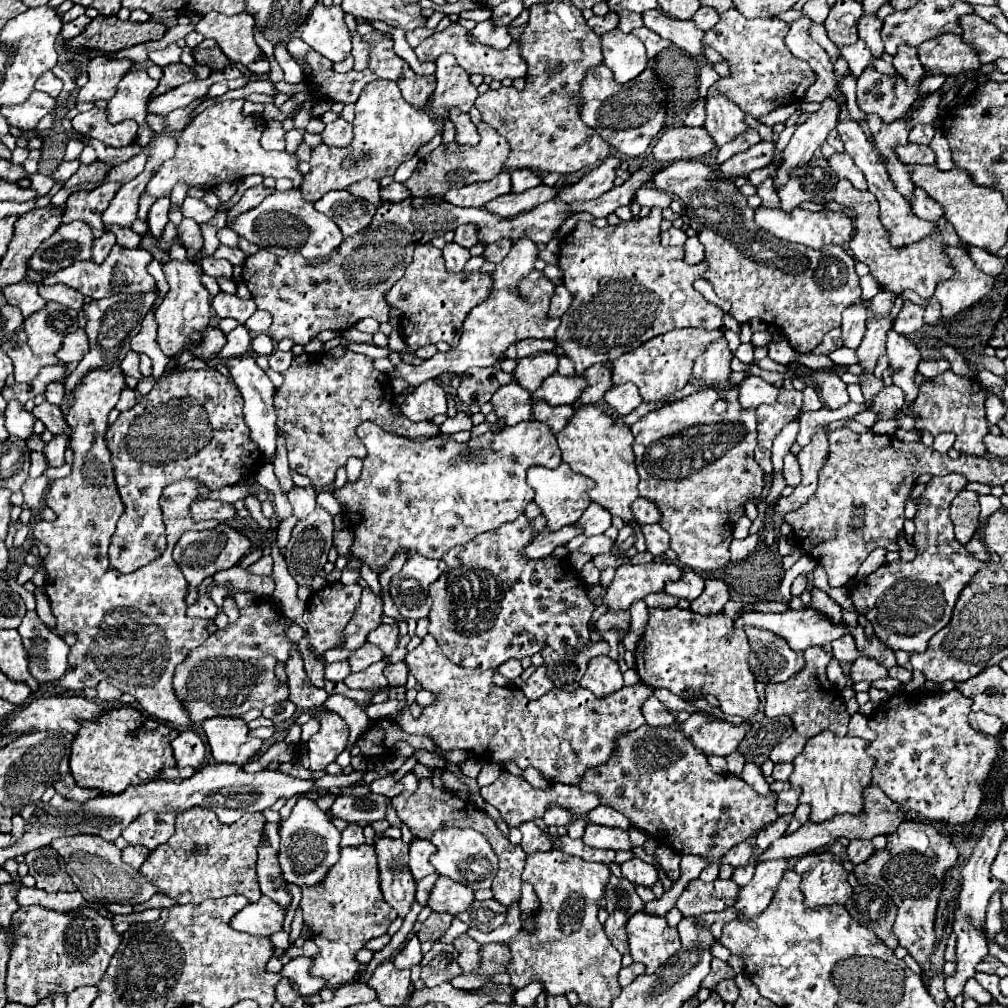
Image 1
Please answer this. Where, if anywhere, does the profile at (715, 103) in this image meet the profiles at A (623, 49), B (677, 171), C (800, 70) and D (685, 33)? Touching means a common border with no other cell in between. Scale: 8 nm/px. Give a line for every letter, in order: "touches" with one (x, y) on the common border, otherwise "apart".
A: apart
B: apart
C: touches (729, 100)
D: apart

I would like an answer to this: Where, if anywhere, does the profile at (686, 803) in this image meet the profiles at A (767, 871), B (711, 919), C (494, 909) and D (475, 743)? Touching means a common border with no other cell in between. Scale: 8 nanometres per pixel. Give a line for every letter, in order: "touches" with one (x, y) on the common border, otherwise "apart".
A: apart
B: apart
C: apart
D: touches (610, 752)

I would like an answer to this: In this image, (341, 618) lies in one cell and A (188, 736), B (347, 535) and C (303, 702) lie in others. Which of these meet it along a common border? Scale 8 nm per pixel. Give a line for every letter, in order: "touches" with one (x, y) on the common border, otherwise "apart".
A: apart
B: apart
C: touches (305, 671)

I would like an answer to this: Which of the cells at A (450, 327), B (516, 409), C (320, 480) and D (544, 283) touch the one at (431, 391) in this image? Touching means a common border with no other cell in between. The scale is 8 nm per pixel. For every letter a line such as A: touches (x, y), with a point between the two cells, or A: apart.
A: apart
B: apart
C: touches (414, 421)
D: touches (425, 381)

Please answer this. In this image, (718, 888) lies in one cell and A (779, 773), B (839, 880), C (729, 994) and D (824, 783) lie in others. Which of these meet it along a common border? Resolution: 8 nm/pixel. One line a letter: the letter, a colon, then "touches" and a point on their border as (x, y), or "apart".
A: apart
B: apart
C: apart
D: apart

